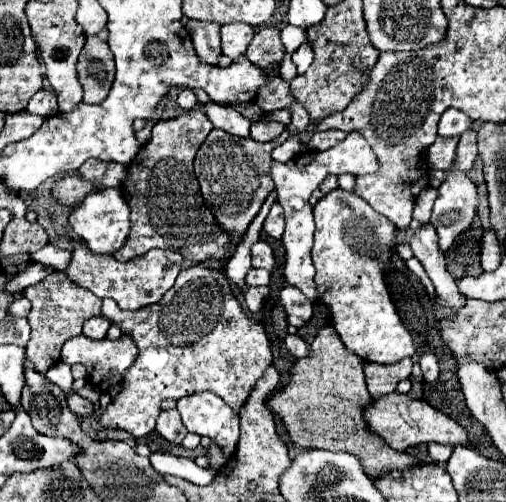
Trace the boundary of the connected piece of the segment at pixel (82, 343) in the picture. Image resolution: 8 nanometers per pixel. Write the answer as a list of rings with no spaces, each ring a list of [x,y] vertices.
[[[123,333],[117,341],[109,341],[109,339],[97,341],[79,335],[63,345],[61,361],[69,365],[83,363],[87,369],[89,383],[103,389],[101,379],[107,377],[111,371],[119,371],[121,375],[125,375],[125,371],[137,359],[137,353],[139,349],[133,343],[131,335],[127,333]]]

